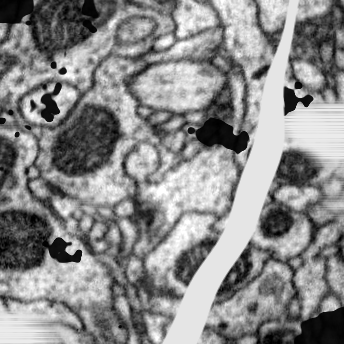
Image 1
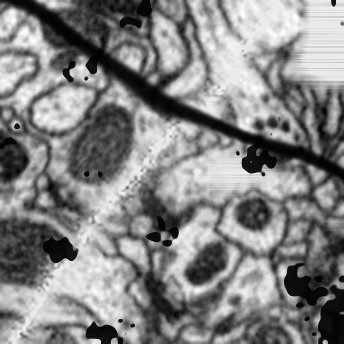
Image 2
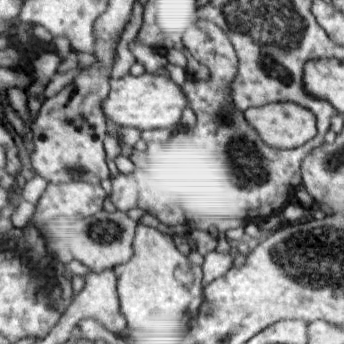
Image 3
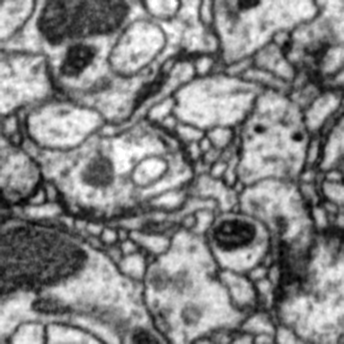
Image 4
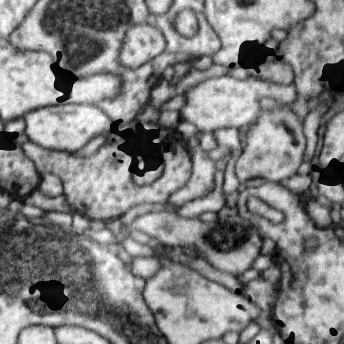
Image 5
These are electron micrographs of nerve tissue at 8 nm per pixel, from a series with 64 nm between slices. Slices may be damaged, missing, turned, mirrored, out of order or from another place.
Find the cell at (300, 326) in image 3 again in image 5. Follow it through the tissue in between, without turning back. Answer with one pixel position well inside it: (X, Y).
(66, 336)

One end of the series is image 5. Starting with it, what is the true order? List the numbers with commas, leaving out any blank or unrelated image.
5, 4, 3, 2, 1

